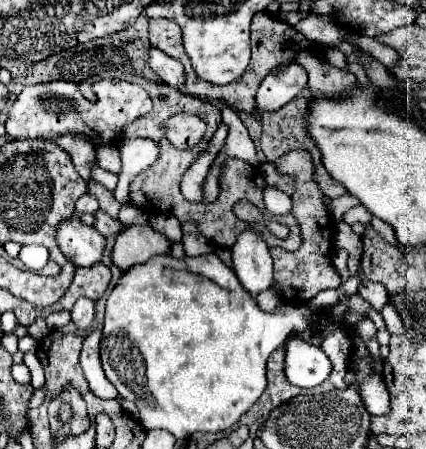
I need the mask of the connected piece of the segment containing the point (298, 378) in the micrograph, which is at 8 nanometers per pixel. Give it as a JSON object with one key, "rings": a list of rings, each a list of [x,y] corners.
{"rings":[[[290,334],[284,344],[284,374],[286,380],[300,388],[314,388],[322,384],[332,370],[328,356],[308,342],[304,342],[298,334]]]}

